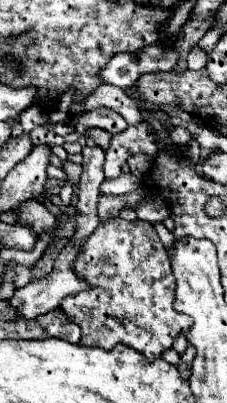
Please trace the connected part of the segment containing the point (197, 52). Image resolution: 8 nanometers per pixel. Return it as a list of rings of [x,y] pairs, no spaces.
[[[198,44],[190,48],[190,52],[188,52],[188,68],[200,70],[200,68],[206,66],[206,60],[208,60],[208,54],[202,52],[202,48]]]

